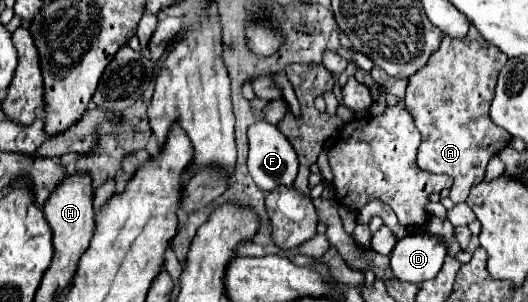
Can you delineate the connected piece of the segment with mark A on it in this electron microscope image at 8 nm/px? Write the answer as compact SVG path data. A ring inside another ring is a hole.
M470 26L470 32L464 40L452 40L444 38L440 48L430 56L430 60L414 74L408 78L408 88L406 88L406 100L404 106L412 114L418 132L422 134L422 144L418 148L418 166L426 172L432 174L448 174L452 176L454 184L450 188L450 200L452 202L464 202L470 194L470 188L478 182L482 182L484 172L488 162L508 146L512 136L504 130L498 128L490 120L490 100L494 98L494 88L496 88L497 78L506 64L508 56L500 52L498 48L488 44L482 38L482 34Z

